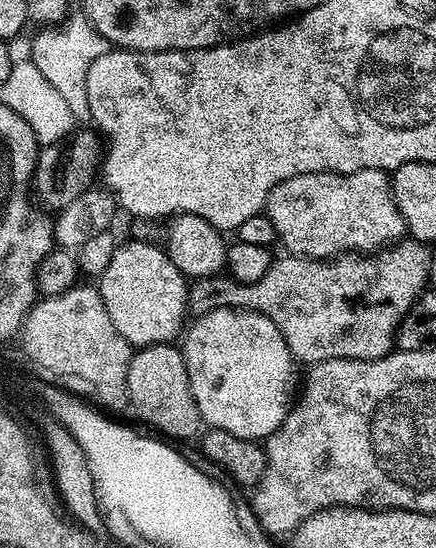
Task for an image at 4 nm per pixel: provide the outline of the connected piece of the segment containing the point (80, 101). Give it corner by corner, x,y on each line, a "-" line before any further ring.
71,16
54,26
36,29
39,31
36,32
35,39
31,42
29,59
37,66
38,71
45,76
46,80
53,84
54,90
62,95
76,123
83,124
91,117
87,95
89,64
93,64
97,56
107,53
109,43
92,28
86,17
78,17

